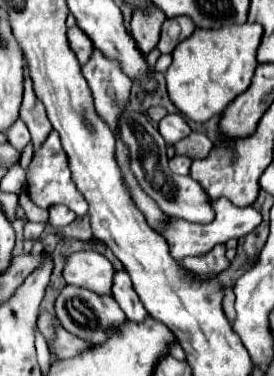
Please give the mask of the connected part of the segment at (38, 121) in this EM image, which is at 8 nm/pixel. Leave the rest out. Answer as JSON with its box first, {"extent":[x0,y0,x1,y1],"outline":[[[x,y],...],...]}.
{"extent":[20,78,52,152],"outline":[[[26,78],[26,86],[24,86],[24,102],[22,102],[20,120],[26,122],[32,134],[32,146],[36,152],[44,144],[46,136],[52,132],[52,126],[46,118],[46,110],[42,102],[38,102],[38,98],[34,98],[34,90],[30,90],[30,78]]]}

